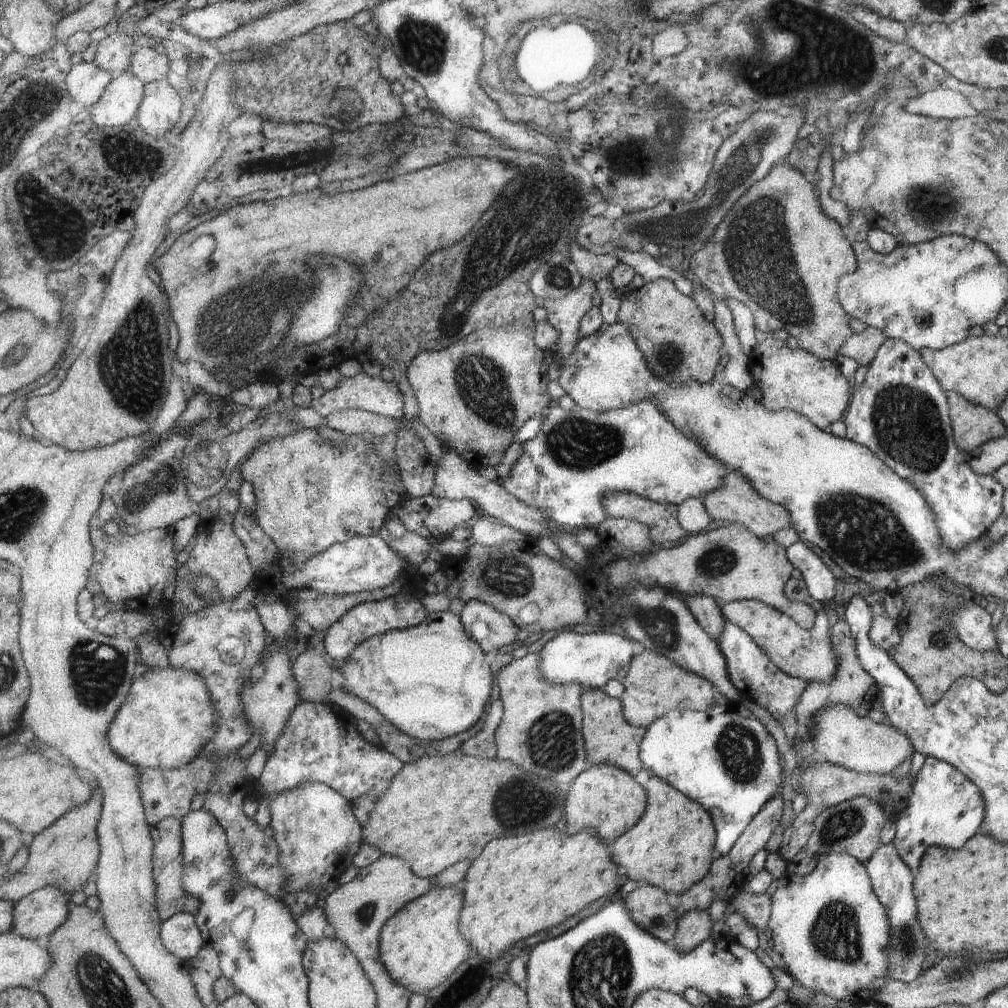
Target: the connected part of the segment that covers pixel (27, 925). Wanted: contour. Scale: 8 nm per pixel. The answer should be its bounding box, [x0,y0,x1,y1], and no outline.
[14,887,71,941]

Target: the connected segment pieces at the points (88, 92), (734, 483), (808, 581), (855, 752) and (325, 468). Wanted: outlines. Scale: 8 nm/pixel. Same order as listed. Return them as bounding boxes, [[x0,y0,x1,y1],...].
[[70,61,115,108],[701,470,792,538],[785,541,837,602],[812,705,915,775],[241,424,409,564]]

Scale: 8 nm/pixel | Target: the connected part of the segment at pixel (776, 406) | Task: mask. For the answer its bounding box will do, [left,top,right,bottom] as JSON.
[747,336,853,433]

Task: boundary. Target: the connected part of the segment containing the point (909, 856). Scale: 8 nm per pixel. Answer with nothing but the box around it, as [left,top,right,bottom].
[891,757,985,872]

